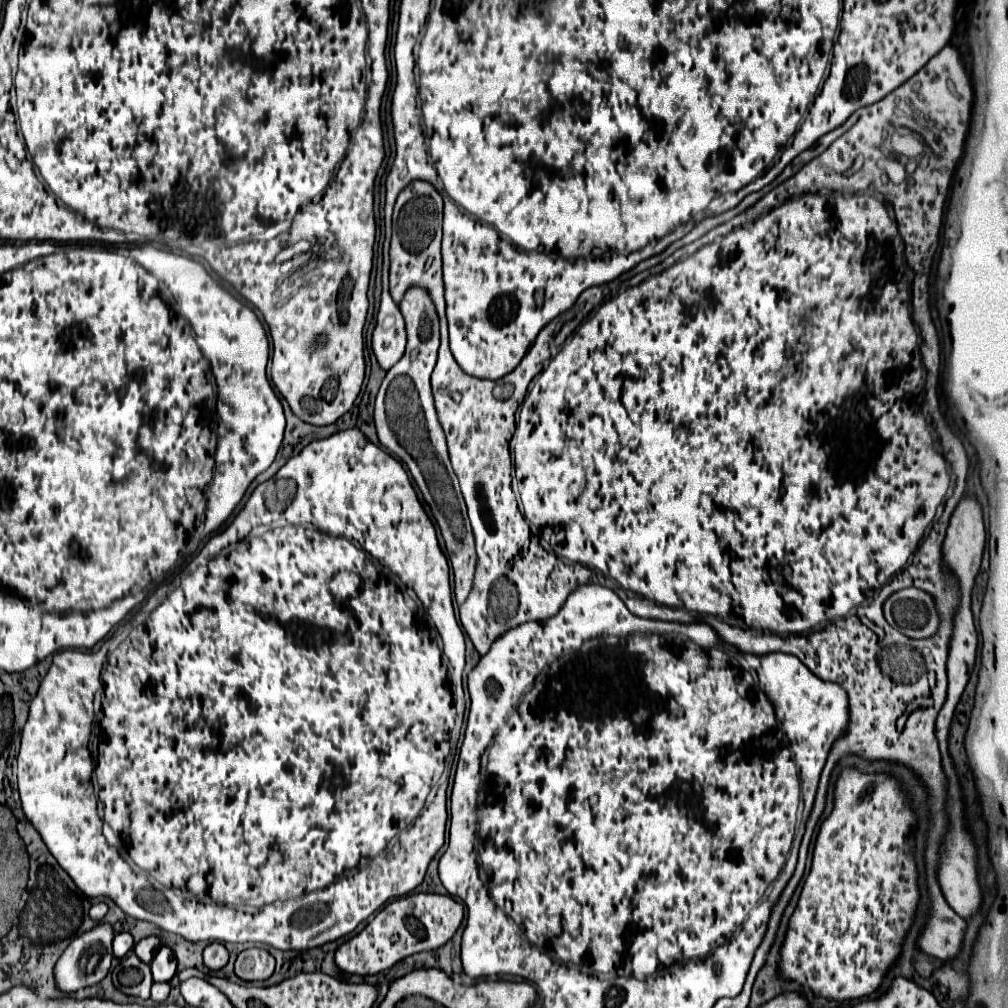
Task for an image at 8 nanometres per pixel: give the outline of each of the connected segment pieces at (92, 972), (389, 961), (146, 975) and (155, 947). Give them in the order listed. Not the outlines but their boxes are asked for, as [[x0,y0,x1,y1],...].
[[54,922,114,992],[334,892,464,976],[124,960,154,1000],[134,936,162,962]]

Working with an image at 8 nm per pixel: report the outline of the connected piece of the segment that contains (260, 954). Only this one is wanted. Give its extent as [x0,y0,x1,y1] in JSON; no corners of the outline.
[236,948,274,982]

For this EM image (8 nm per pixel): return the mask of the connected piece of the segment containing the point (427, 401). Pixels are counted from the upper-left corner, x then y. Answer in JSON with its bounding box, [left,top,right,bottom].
[374,286,478,604]

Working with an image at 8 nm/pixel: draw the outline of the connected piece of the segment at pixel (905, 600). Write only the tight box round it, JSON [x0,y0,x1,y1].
[884,588,940,638]

